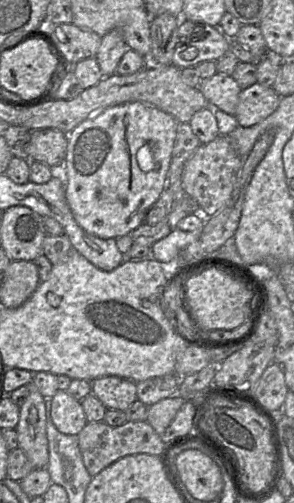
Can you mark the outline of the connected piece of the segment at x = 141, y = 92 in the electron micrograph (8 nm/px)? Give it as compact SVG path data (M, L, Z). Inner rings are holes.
M148 63L142 70L130 74L103 77L97 84L85 88L72 99L53 99L27 109L19 109L19 125L30 131L54 128L69 134L82 121L105 108L126 102L140 101L150 104L170 115L177 121L189 123L199 110L209 106L198 87L187 85L181 75L181 69L172 65Z

